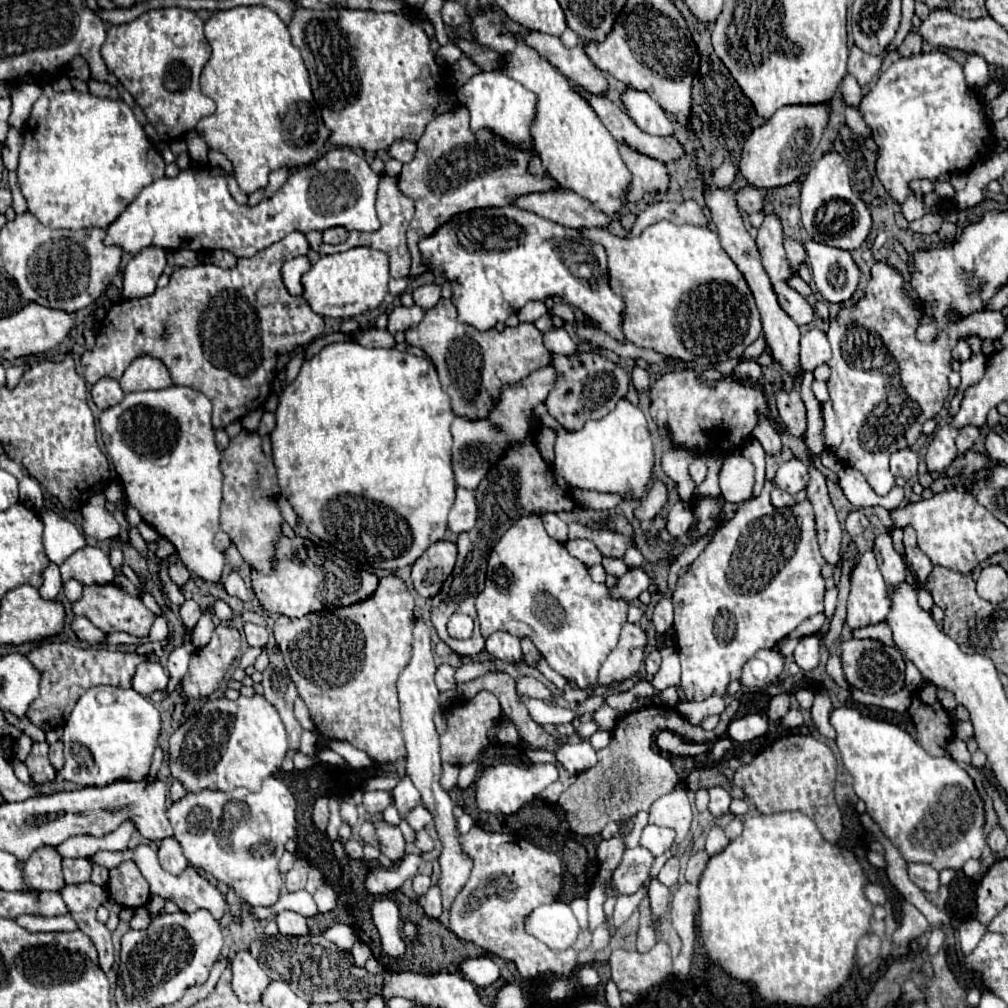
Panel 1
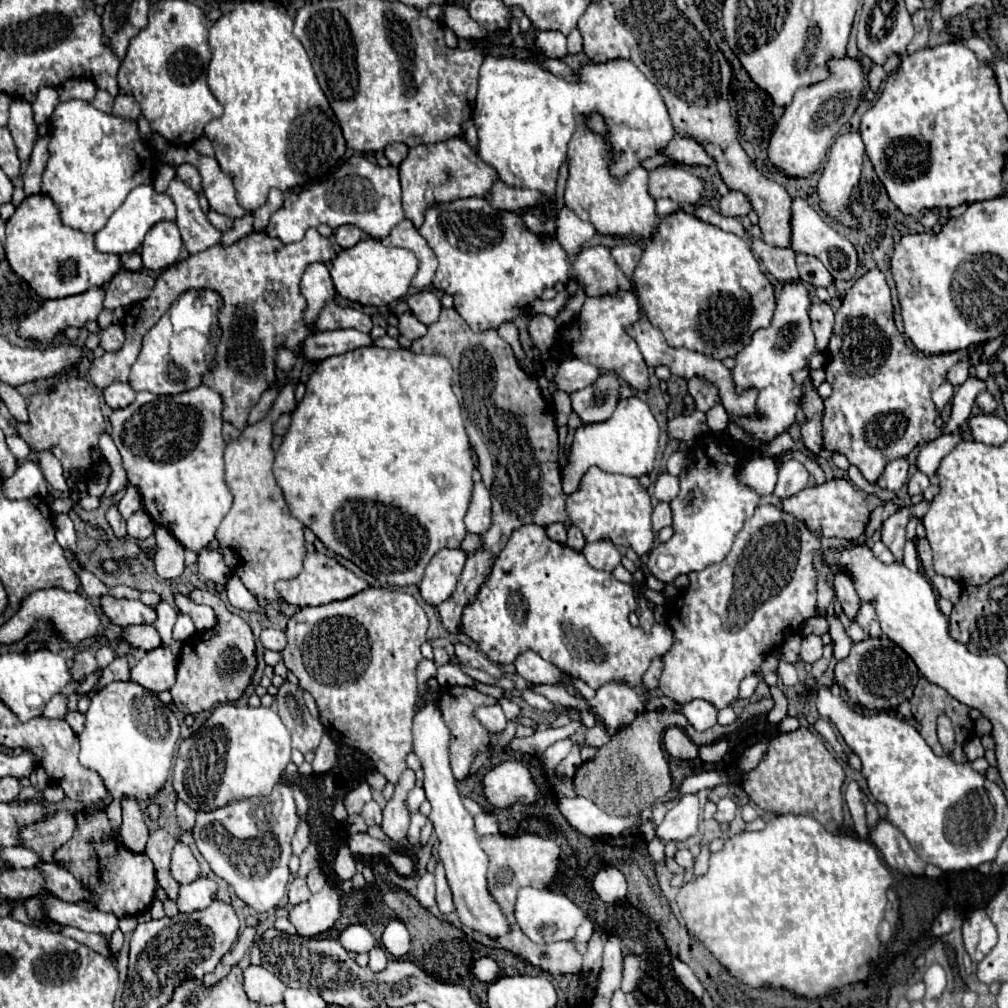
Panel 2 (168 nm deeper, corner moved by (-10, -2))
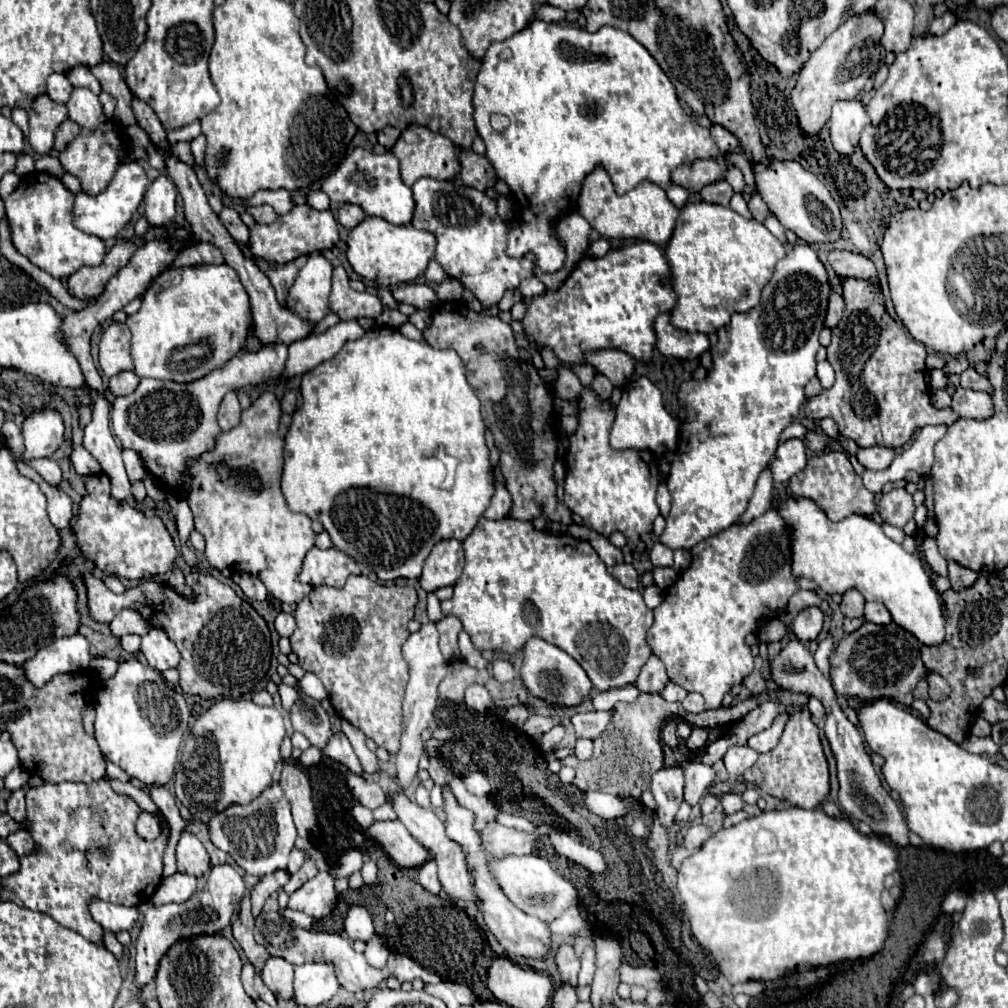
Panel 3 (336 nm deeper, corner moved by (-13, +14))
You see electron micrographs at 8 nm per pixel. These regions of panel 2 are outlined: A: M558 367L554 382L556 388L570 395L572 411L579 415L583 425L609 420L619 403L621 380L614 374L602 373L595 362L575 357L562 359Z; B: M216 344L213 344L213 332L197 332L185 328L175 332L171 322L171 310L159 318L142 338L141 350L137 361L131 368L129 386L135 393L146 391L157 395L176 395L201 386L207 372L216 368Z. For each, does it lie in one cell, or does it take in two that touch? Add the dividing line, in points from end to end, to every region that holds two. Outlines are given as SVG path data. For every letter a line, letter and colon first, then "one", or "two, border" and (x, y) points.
A: two, border (601, 372), (591, 385), (577, 389), (570, 395)
B: one

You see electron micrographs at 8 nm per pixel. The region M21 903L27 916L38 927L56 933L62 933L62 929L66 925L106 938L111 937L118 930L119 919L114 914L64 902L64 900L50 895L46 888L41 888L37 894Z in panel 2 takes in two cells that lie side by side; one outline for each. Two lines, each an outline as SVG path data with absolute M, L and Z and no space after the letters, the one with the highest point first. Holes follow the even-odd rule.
M41 888L37 894L21 901L21 903L27 912L27 916L29 916L30 920L33 920L38 927L56 933L62 933L63 926L51 920L45 911L44 903L48 896L50 896L48 890Z
M52 895L45 899L44 905L49 918L63 927L72 926L83 932L95 933L106 938L118 930L119 919L114 914L64 902Z

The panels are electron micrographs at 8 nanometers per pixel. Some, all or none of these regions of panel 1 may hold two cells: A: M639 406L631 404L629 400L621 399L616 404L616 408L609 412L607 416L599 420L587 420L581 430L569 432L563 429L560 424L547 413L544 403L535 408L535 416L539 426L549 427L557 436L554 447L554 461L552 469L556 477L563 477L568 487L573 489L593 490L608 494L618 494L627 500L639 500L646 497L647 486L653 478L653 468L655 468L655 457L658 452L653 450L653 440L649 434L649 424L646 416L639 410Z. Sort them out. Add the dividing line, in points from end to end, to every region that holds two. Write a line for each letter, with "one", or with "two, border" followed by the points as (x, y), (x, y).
A: one

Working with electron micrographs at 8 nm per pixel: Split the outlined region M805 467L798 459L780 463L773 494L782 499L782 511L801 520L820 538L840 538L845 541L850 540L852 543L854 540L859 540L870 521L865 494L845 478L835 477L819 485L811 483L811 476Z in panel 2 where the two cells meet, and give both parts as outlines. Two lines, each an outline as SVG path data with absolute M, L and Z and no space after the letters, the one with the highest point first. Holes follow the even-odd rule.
M798 459L782 461L773 494L784 499L808 487L812 479L805 467Z
M838 477L824 484L811 483L797 494L782 499L782 511L801 520L820 538L840 538L850 540L852 543L864 535L867 523L870 521L865 494L851 481Z

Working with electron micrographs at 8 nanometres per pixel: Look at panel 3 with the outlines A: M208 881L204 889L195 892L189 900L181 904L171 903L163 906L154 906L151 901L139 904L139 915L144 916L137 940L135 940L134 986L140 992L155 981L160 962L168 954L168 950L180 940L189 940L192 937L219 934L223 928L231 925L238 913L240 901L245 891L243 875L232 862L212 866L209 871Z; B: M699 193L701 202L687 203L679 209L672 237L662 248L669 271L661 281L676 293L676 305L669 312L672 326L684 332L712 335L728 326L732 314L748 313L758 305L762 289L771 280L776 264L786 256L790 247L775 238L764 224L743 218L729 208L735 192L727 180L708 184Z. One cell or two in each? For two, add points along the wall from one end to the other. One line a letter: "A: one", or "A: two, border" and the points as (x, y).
A: one
B: two, border (702, 201), (718, 203), (728, 207)

